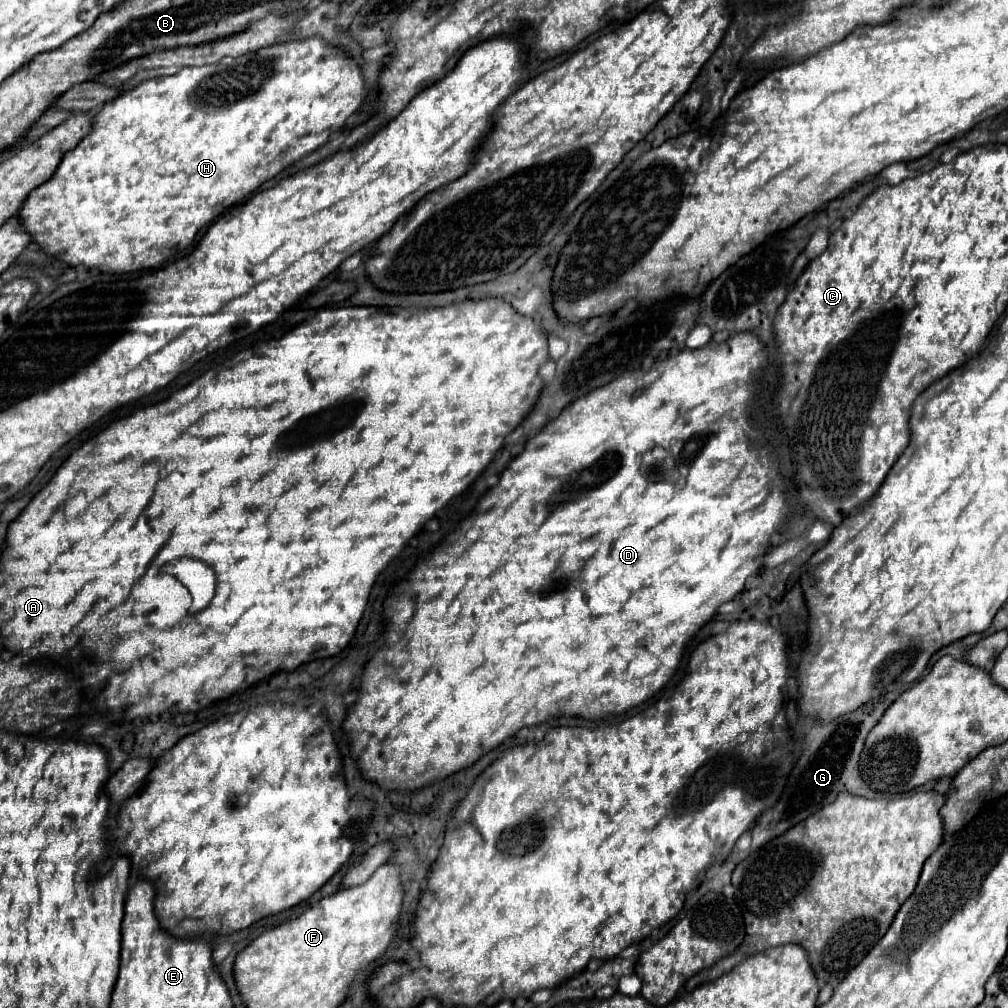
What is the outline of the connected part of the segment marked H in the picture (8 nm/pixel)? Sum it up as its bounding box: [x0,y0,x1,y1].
[19,36,367,272]

